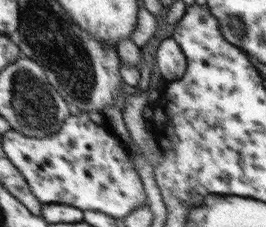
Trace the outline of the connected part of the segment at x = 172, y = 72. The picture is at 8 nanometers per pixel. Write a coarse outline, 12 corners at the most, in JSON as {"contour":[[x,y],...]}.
{"contour":[[171,37],[158,46],[156,62],[165,83],[186,73],[186,55]]}

